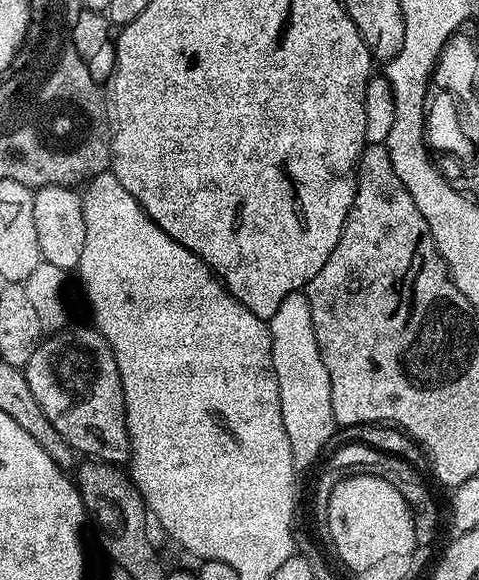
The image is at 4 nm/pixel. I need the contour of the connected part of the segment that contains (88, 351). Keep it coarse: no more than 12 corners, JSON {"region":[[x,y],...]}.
{"region":[[96,328],[42,337],[23,371],[89,460],[128,463],[119,364]]}

